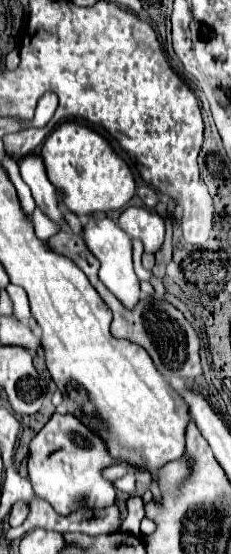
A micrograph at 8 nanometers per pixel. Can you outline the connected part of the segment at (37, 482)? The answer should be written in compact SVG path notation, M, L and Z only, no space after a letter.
M53 414L29 444L27 472L35 494L45 498L55 512L67 516L83 506L103 508L113 504L113 484L101 476L101 470L115 462L121 460L111 458L103 440L85 428L75 416Z

